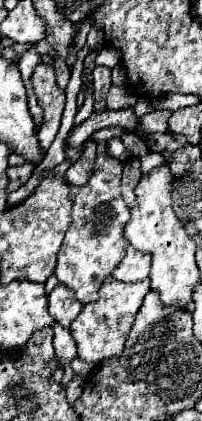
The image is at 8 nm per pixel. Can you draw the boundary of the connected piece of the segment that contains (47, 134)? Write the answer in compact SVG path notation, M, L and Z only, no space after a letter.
M39 63L35 67L35 73L31 77L33 89L39 101L39 107L43 109L43 123L39 129L39 141L43 149L49 149L53 143L59 123L61 123L61 113L65 107L65 93L59 89L55 81L55 71L47 63Z

